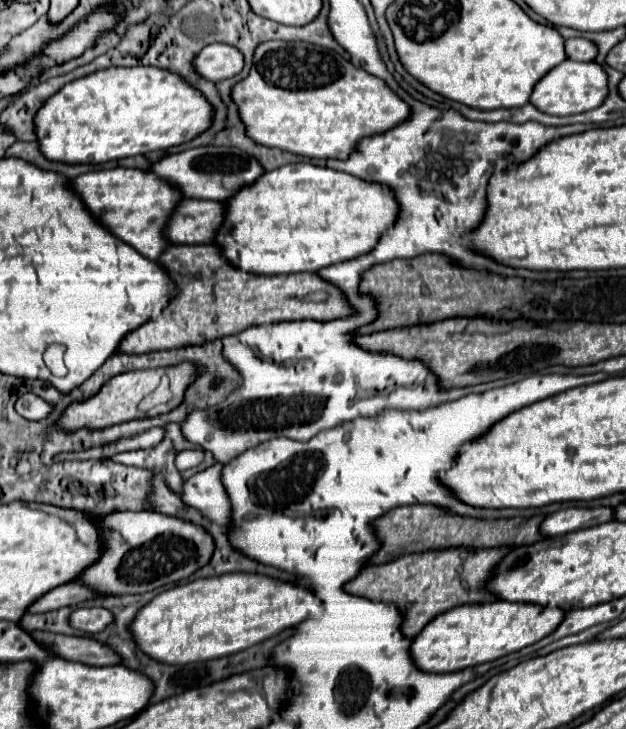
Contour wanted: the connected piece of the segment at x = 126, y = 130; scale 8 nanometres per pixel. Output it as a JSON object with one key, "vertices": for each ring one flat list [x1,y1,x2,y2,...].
{"vertices":[[158,67,102,69,64,85,36,113,36,139,48,161,106,163,186,143,208,129,212,107,180,75]]}

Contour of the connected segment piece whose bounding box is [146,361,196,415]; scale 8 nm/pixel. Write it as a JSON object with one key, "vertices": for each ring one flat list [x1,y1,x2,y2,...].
{"vertices":[[180,363,176,367,168,367,168,379,170,379,170,391,172,391,172,399,166,403,166,405,160,405,160,407,154,407,152,411,148,411,146,415,160,415,160,413,168,413,172,411,176,405,182,403,184,399,184,391,188,387,188,383,194,379,196,371,192,367,192,363]]}

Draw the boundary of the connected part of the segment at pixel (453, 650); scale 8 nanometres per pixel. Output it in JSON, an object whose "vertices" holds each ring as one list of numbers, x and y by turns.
{"vertices":[[492,601,482,605,460,605,444,615,438,615,420,631,410,645,412,663,426,673,452,673,480,663,500,659,520,651,526,645,550,635,562,621,564,611,556,607,540,607,530,603]]}

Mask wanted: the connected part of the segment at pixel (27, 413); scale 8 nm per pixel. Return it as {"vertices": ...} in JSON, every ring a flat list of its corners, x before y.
{"vertices":[[27,392,16,401,16,411,20,411,20,415,30,419,30,421,40,421,40,419,46,419,50,415,52,403,40,399,32,392]]}

